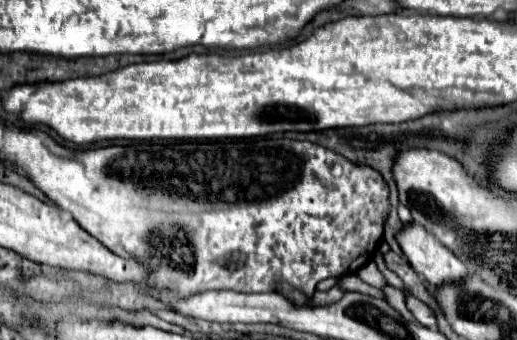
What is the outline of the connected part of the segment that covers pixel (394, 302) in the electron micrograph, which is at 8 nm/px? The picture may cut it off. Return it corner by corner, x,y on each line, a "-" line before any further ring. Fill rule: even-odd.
386,286
384,288
384,294
386,294
386,302
406,320
406,322
416,322
414,320
414,316
408,312
408,308
406,308
406,298
404,298
404,292
402,290
396,290
396,288
392,288
392,286

